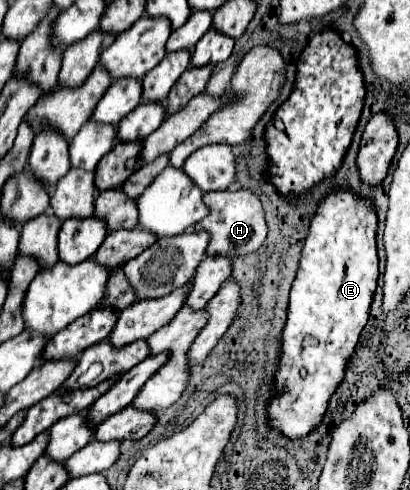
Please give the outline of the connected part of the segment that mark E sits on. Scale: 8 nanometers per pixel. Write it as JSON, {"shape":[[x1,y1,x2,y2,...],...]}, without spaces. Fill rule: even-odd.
{"shape":[[346,189,330,191,322,199,318,213,310,221,298,275,290,289,290,303,286,311,286,325,280,335,280,359,274,373,274,395,268,399,268,425,286,439,304,439,324,419,330,397,344,379,348,359,352,357,360,331,364,329,372,295,378,283,378,255,376,255,376,211,366,201]]}

